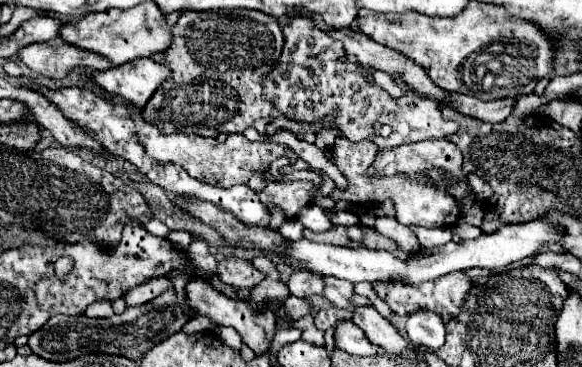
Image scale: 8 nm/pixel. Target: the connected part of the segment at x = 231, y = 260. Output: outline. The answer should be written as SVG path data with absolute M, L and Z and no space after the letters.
M225 257L217 261L217 275L223 283L233 285L237 289L251 289L265 277L249 261L237 257Z

